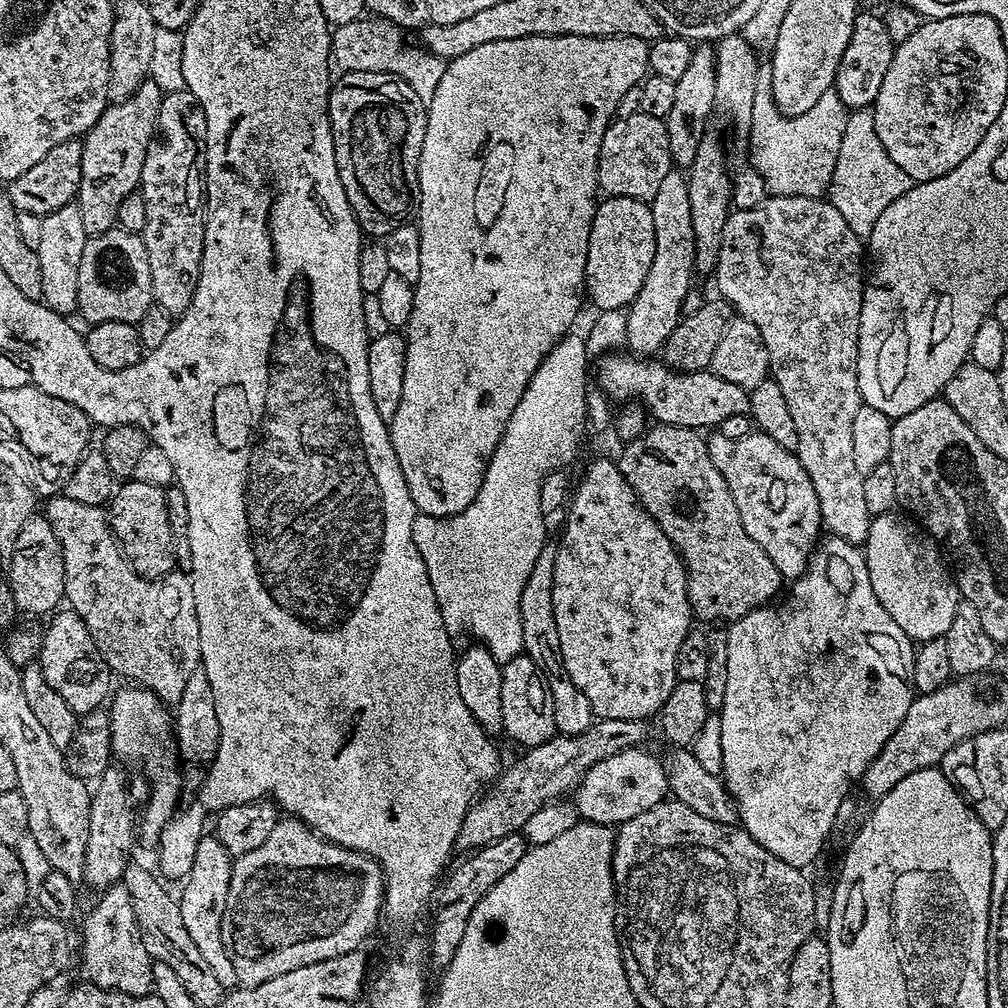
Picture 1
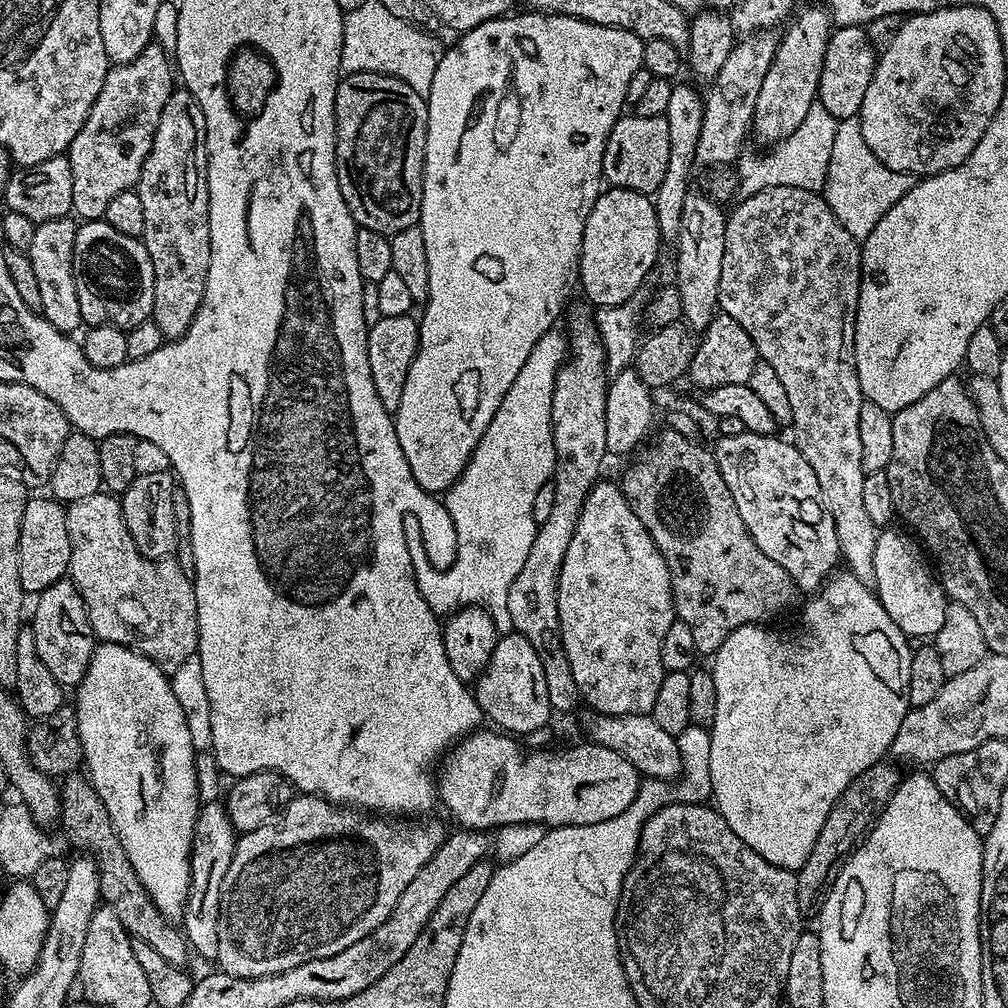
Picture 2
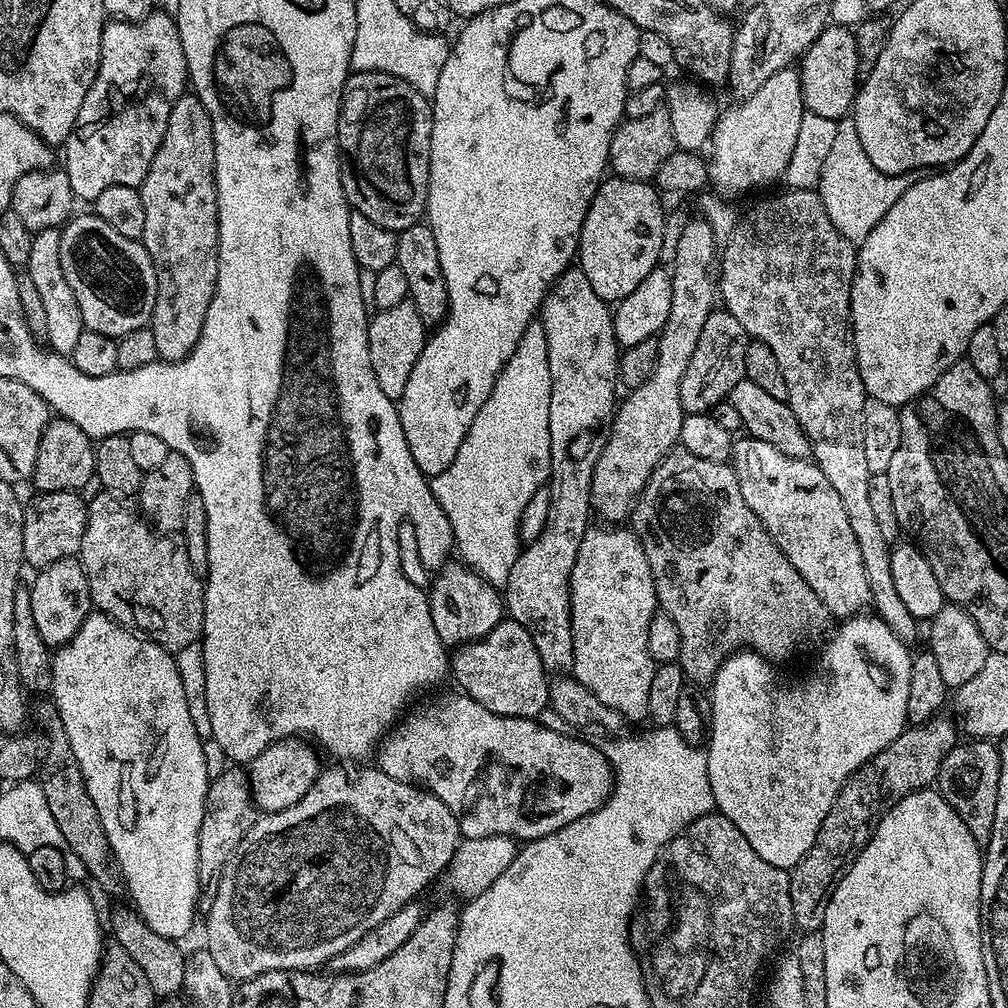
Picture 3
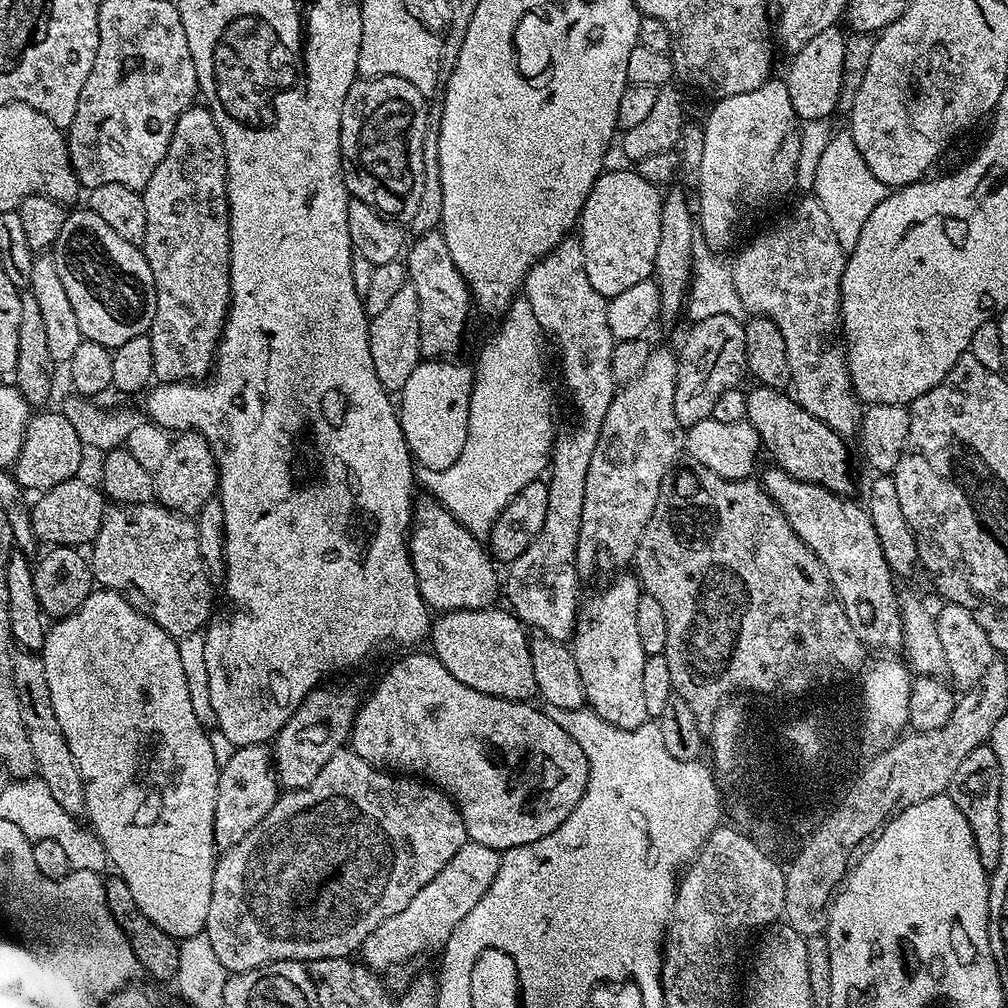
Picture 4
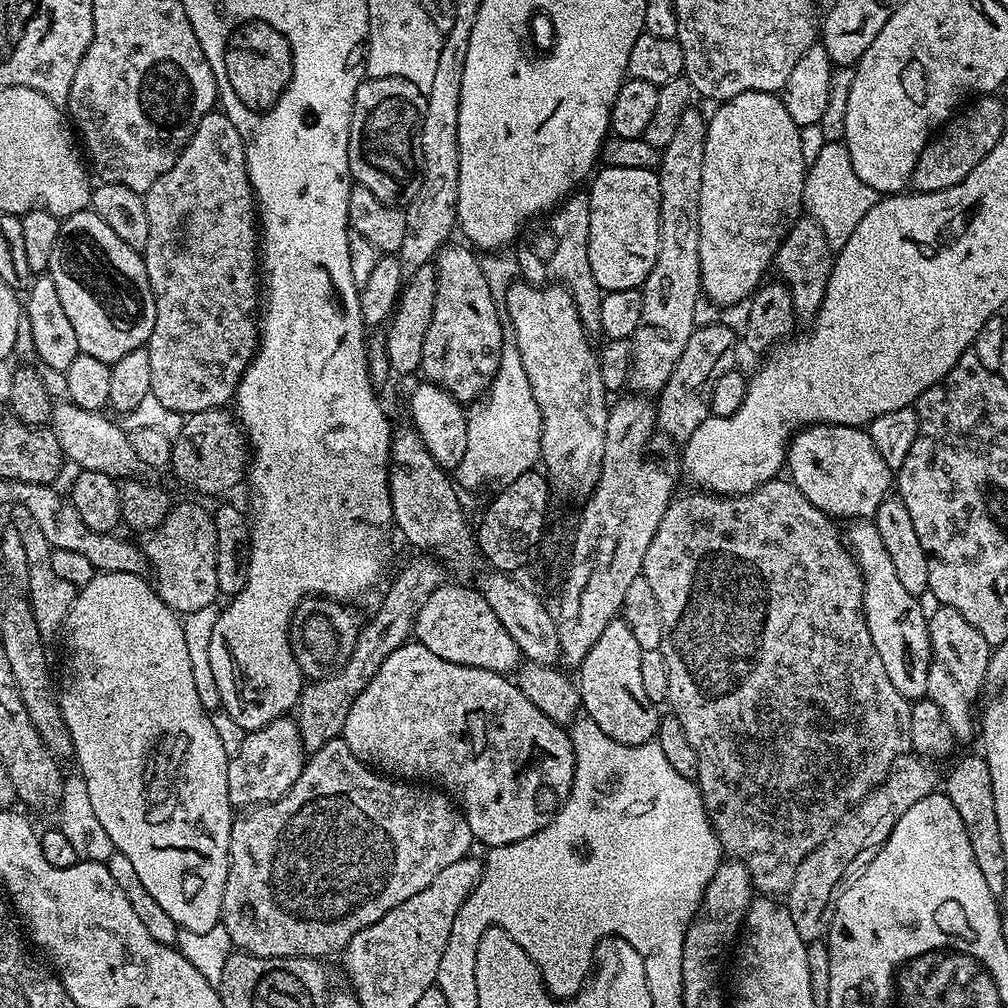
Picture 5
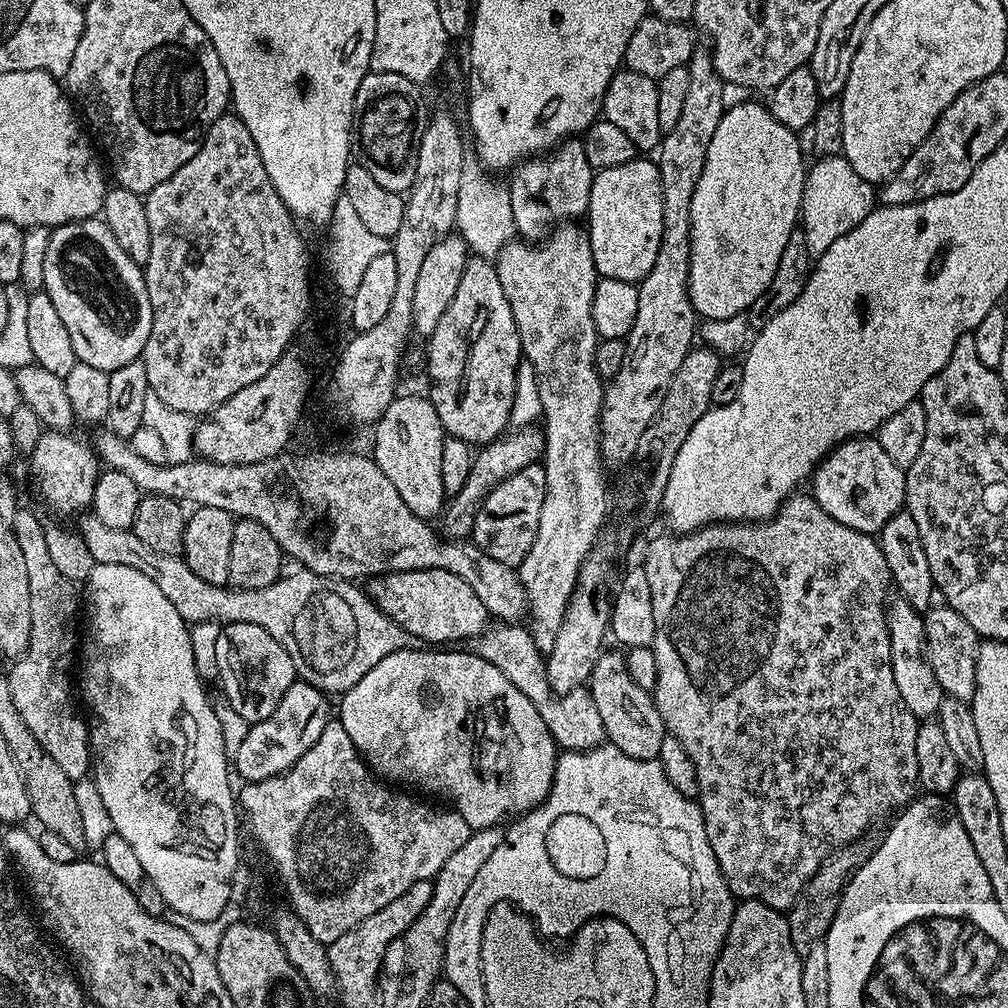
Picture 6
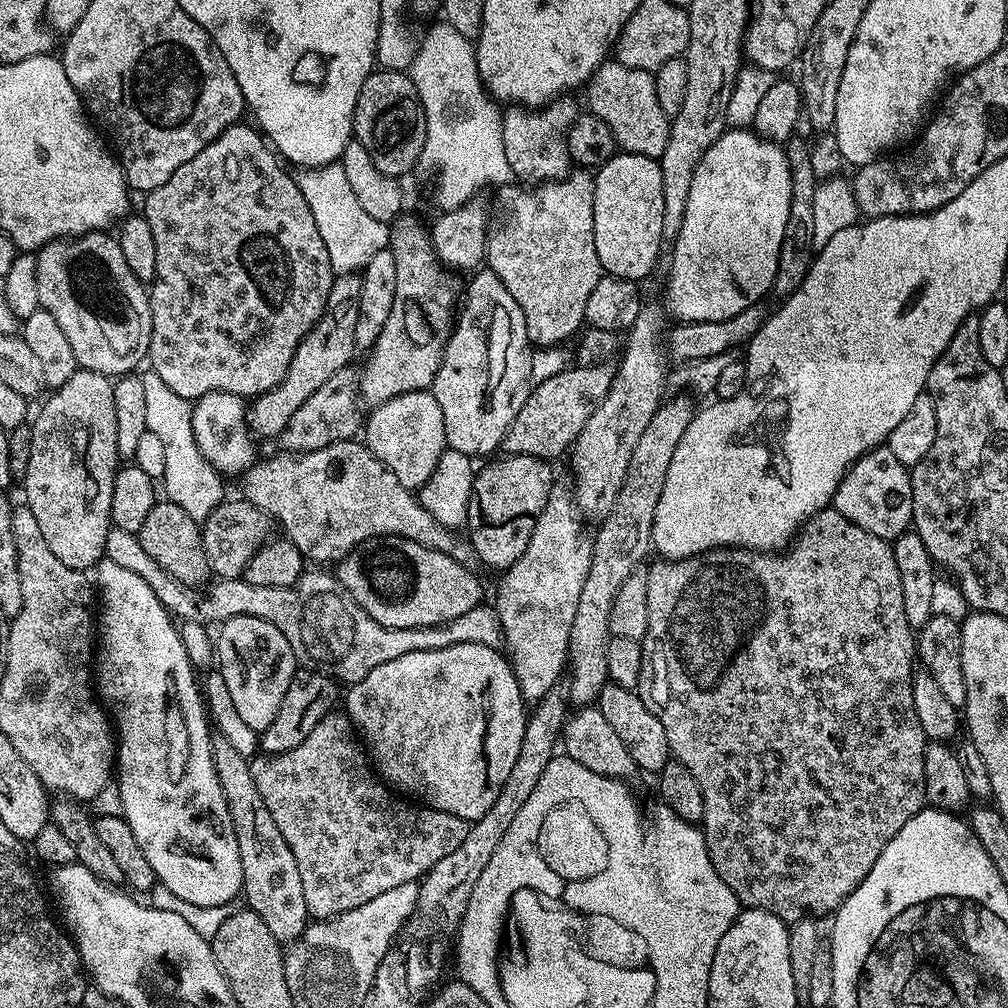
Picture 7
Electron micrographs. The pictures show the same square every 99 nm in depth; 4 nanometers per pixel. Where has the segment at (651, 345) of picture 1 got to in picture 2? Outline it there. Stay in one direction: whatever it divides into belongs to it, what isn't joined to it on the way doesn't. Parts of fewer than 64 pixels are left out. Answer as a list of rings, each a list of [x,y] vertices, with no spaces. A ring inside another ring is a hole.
[[[679,83],[673,85],[669,105],[663,114],[669,127],[670,159],[662,184],[653,197],[660,235],[668,242],[675,241],[681,228],[682,203],[685,202],[685,194],[690,190],[688,182],[692,168],[694,169],[696,164],[698,137],[701,134],[704,114],[704,101],[701,93],[698,94],[692,87]]]

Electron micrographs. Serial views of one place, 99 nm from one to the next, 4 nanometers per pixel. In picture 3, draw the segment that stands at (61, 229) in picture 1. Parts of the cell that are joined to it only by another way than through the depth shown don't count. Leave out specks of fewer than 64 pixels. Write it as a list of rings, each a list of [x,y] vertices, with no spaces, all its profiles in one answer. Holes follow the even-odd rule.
[[[59,228],[42,230],[33,235],[26,270],[44,304],[46,330],[42,336],[47,347],[53,352],[71,354],[79,336],[86,329],[82,322],[82,310],[78,310],[78,298],[74,298],[74,290],[70,290],[70,282],[66,282],[66,273],[62,271],[62,242]]]

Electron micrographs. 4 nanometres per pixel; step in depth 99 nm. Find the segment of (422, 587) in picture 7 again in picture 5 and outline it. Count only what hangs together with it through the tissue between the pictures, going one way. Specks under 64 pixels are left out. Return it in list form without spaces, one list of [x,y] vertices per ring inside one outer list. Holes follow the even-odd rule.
[[[446,582],[434,590],[418,610],[414,636],[426,650],[430,650],[430,654],[438,654],[438,658],[446,658],[446,662],[501,674],[515,673],[522,663],[514,638],[506,634],[506,626],[498,622],[486,598],[472,586],[463,588],[460,584]]]

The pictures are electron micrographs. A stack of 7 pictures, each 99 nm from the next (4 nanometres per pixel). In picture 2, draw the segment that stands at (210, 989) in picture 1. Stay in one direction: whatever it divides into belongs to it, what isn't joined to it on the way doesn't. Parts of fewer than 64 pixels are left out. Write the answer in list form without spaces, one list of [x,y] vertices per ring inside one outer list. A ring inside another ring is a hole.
[[[79,771],[68,773],[59,781],[60,793],[60,818],[59,827],[64,827],[63,835],[67,843],[72,844],[81,853],[92,857],[98,866],[98,878],[100,879],[100,899],[107,907],[118,914],[118,922],[122,922],[129,936],[135,940],[146,942],[148,946],[154,946],[162,958],[166,958],[171,964],[177,966],[187,965],[190,957],[190,945],[181,929],[176,928],[175,923],[170,922],[169,917],[154,906],[150,894],[146,894],[146,886],[134,874],[134,866],[130,866],[130,858],[126,858],[126,850],[110,822],[110,814],[106,814],[106,806],[102,798],[94,790],[92,781],[87,775]],[[68,835],[68,836],[67,836]],[[72,843],[72,844],[71,844]]]

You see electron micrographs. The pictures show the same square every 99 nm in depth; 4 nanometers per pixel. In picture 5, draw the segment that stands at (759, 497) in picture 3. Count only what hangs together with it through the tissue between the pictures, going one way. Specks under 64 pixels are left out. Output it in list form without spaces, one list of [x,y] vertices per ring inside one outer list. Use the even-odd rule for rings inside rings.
[[[871,519],[857,520],[849,523],[847,528],[846,544],[855,556],[864,580],[864,617],[870,638],[874,638],[874,650],[878,650],[878,658],[882,658],[882,666],[894,690],[915,702],[926,697],[927,674],[934,663],[926,608],[924,612],[918,597],[902,587],[875,523]]]

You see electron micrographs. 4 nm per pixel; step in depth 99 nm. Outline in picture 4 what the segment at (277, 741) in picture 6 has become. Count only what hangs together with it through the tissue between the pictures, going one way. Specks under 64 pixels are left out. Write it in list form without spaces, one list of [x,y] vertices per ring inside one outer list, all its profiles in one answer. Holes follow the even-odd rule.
[[[251,744],[237,748],[230,762],[220,765],[218,790],[214,798],[214,842],[217,849],[223,850],[242,842],[274,806],[282,794],[276,779],[272,753],[265,745]]]

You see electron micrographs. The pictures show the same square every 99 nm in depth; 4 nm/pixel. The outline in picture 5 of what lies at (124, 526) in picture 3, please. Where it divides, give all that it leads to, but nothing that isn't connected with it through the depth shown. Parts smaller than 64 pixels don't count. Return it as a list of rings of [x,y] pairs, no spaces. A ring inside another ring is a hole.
[[[173,503],[166,518],[155,530],[143,537],[144,556],[148,559],[151,571],[156,571],[154,587],[156,595],[177,614],[187,614],[196,608],[206,606],[218,596],[218,570],[216,569],[216,531],[212,521],[212,512],[200,504]]]

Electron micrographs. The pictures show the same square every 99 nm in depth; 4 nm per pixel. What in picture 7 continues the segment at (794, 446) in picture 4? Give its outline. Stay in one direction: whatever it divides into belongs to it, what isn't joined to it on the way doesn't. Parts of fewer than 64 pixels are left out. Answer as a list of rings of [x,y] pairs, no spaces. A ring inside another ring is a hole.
[[[887,446],[855,460],[836,488],[834,507],[850,522],[889,542],[909,531],[912,522],[912,473]]]

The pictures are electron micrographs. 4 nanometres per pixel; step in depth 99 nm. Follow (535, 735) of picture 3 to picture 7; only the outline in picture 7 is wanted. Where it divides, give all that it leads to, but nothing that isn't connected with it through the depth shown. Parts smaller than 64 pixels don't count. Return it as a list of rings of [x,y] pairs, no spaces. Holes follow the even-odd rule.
[[[459,644],[458,646],[446,646],[446,650],[422,650],[402,654],[402,658],[398,658],[394,662],[386,662],[374,670],[370,670],[370,674],[366,674],[364,680],[359,680],[357,684],[351,685],[347,692],[346,715],[352,721],[353,728],[357,729],[362,737],[363,747],[370,757],[370,763],[376,775],[391,785],[397,793],[408,798],[415,798],[427,807],[437,808],[439,812],[449,812],[469,822],[480,820],[482,814],[486,814],[486,810],[490,810],[490,806],[494,806],[506,778],[510,778],[510,770],[514,770],[518,750],[522,750],[522,738],[529,717],[526,708],[524,712],[526,701],[520,692],[516,676],[512,672],[511,663],[500,648],[491,648],[481,644]]]

